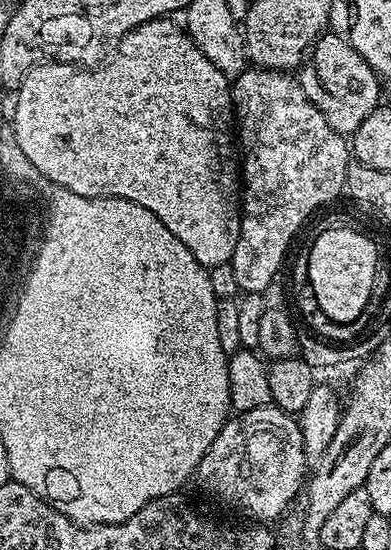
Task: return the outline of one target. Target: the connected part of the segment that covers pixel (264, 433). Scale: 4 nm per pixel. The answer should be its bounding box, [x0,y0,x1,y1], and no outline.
[195,405,307,521]

